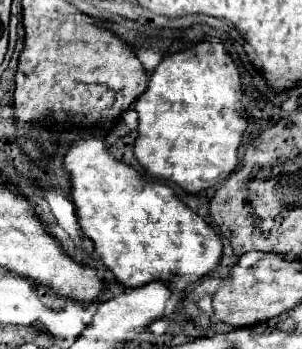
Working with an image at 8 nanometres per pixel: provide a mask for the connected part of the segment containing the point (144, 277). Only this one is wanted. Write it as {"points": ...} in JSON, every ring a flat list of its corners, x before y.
{"points":[[83,127,75,129,75,133,77,137,71,141,63,159,63,167,71,179,71,199,83,233,93,241,95,251,113,271,117,281,121,281,125,287,165,281,175,291,183,291,187,285,209,275,221,259,221,239,215,229,207,225,195,211,191,211,169,185,161,181,149,181,133,167,119,161,99,135,93,135]]}

